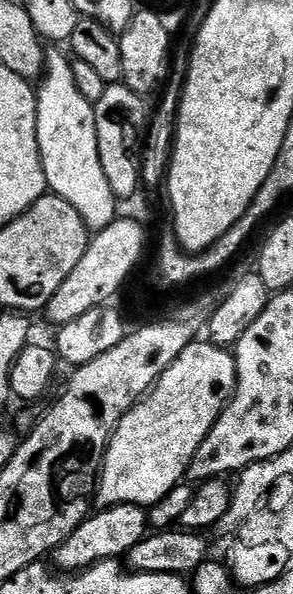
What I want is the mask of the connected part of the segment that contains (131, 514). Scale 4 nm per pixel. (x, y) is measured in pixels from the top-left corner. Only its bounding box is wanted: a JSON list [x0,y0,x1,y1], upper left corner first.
[53,504,149,574]

